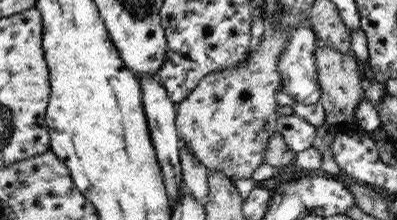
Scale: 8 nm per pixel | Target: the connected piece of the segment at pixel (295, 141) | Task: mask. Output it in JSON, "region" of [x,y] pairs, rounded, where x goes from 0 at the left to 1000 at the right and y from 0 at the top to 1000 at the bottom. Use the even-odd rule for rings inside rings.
{"region":[[[746,518],[703,527],[698,555],[698,605],[708,605],[730,686],[756,695],[788,668],[796,623],[796,582],[776,550],[756,536]]]}

